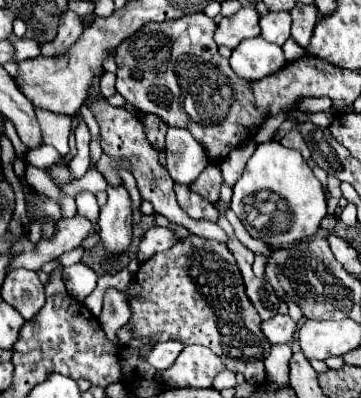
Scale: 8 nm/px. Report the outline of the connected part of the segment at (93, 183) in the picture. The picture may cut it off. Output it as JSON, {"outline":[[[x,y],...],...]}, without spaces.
{"outline":[[[93,167],[85,173],[85,177],[81,177],[79,181],[75,183],[67,183],[67,185],[61,185],[61,191],[69,197],[75,197],[83,191],[91,191],[91,193],[99,193],[99,191],[107,191],[107,181],[103,179],[103,175]]]}

